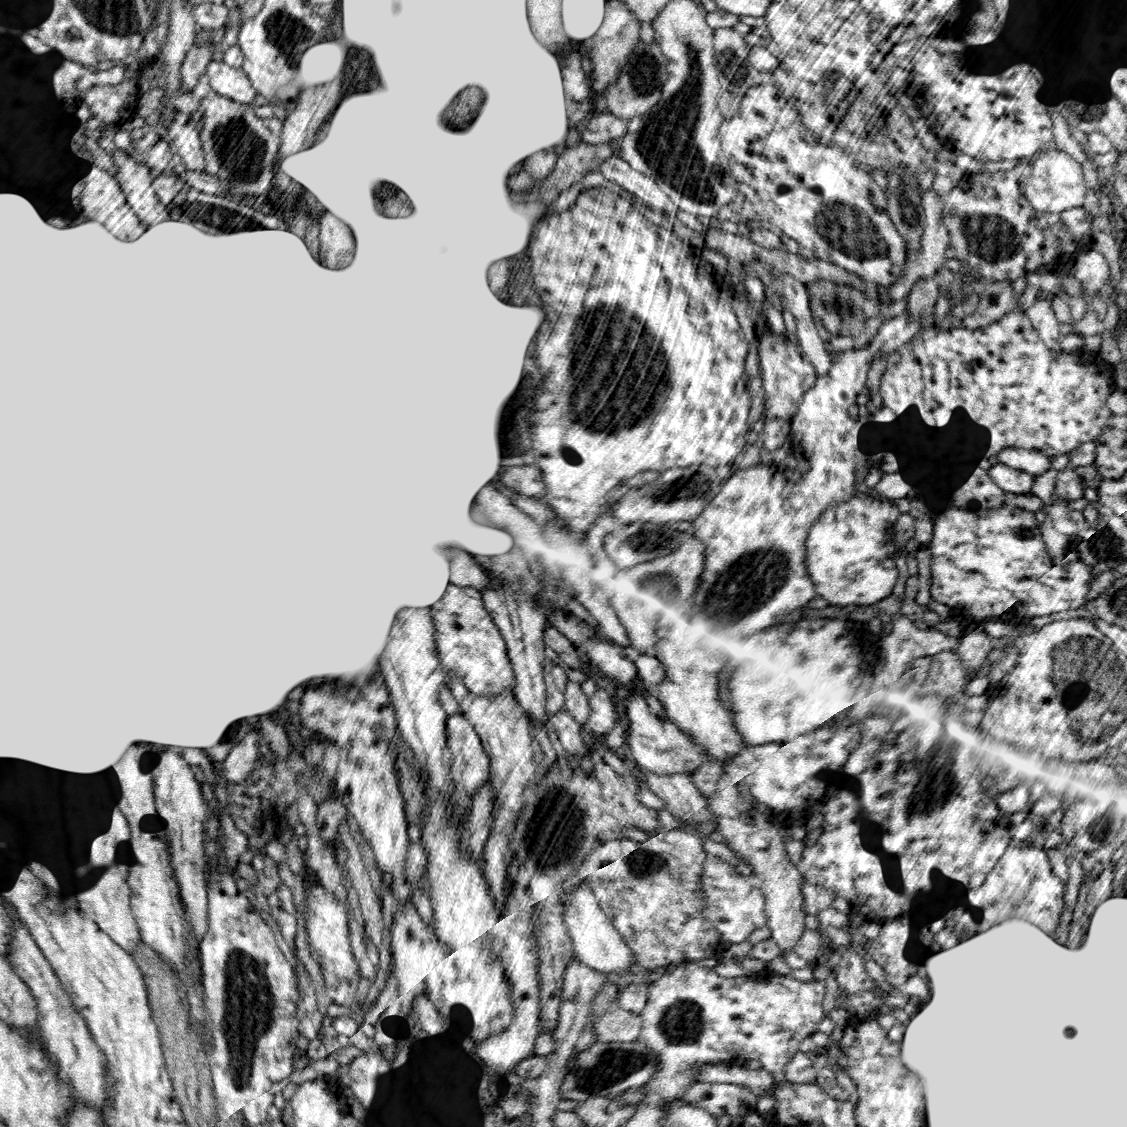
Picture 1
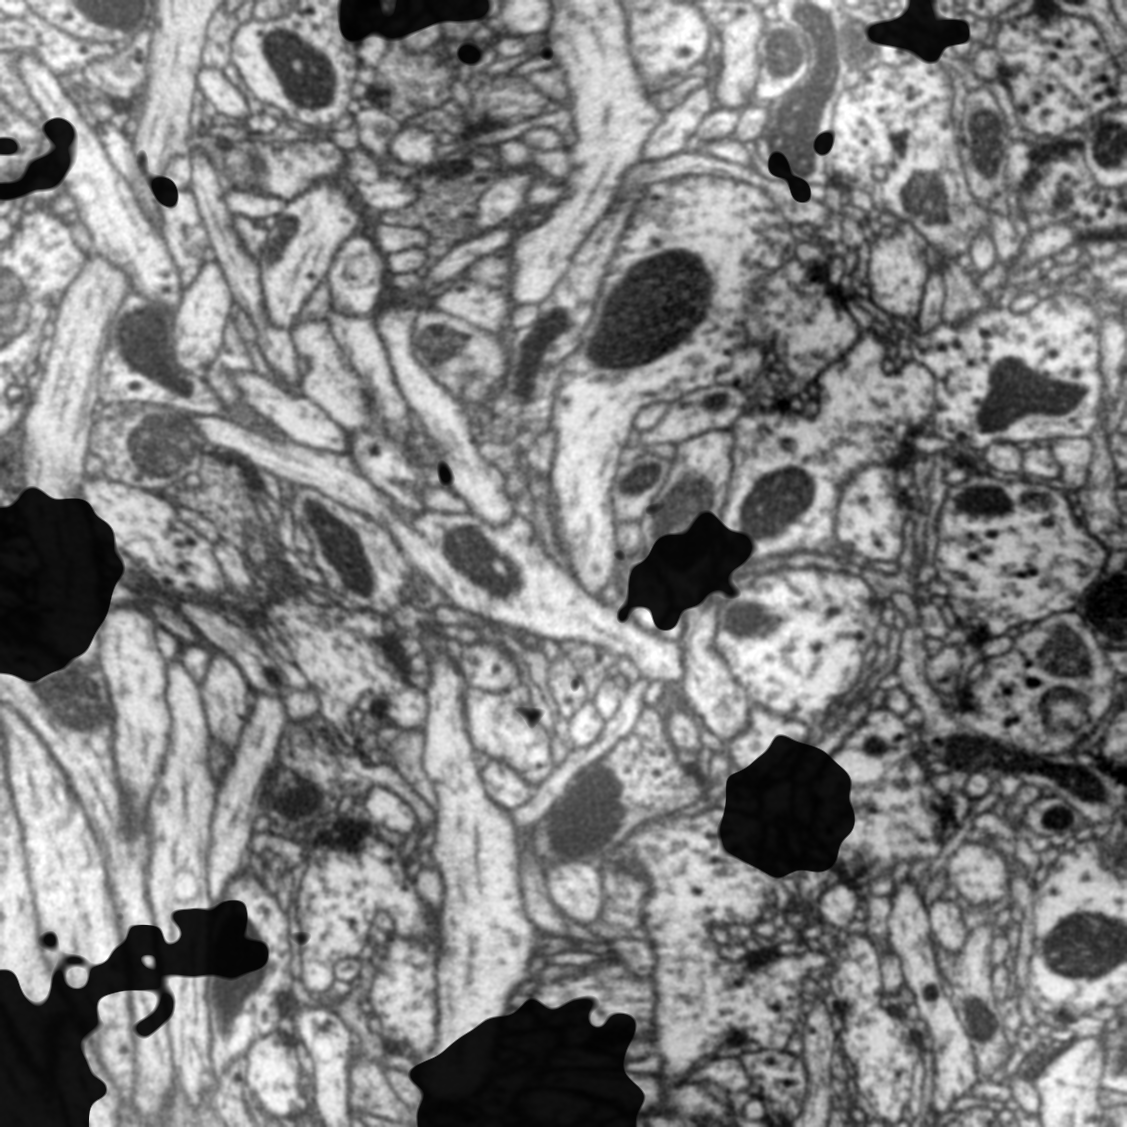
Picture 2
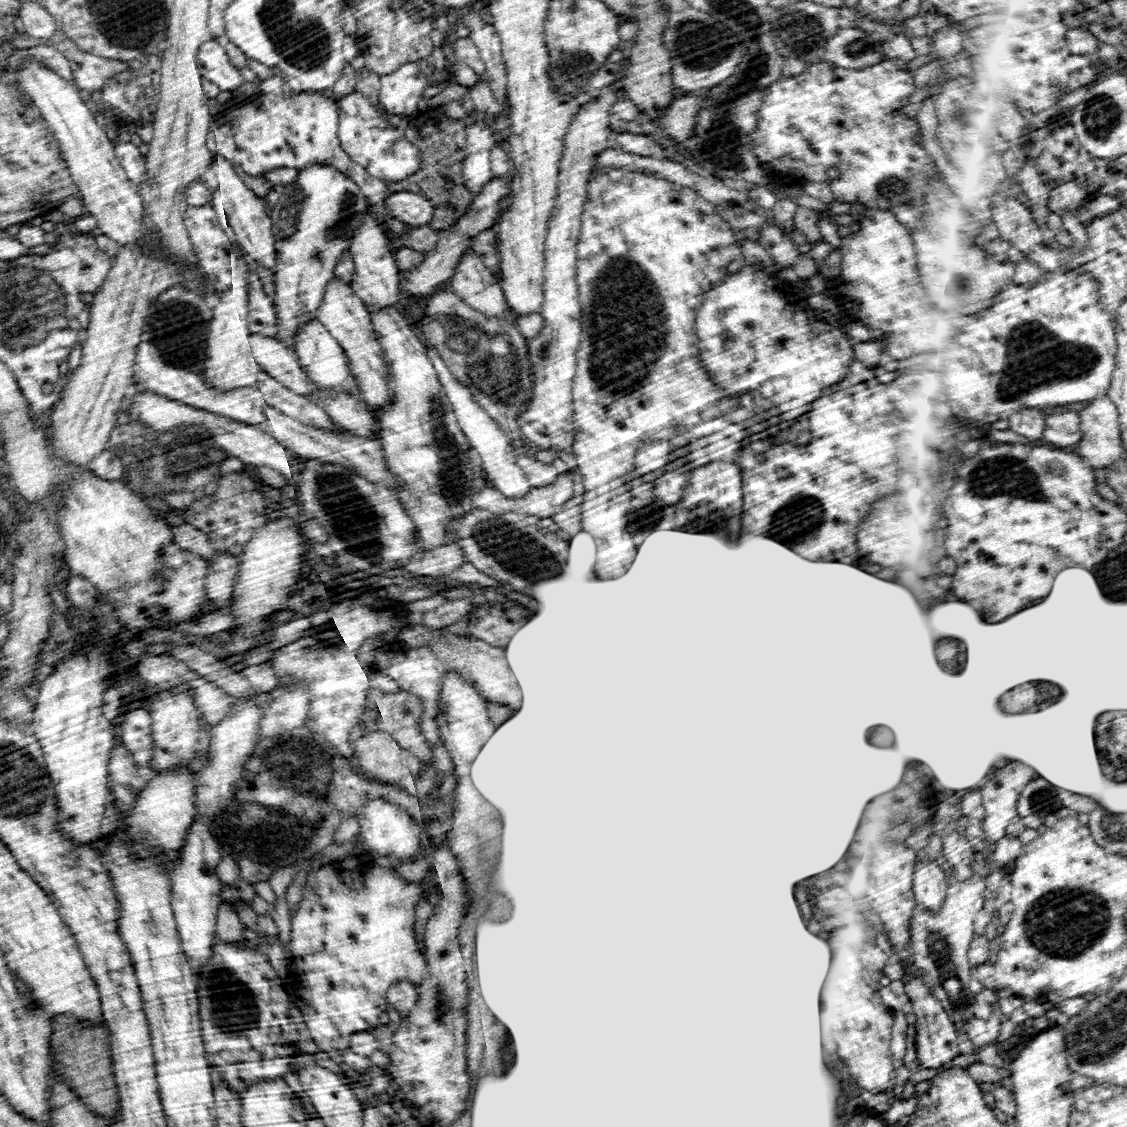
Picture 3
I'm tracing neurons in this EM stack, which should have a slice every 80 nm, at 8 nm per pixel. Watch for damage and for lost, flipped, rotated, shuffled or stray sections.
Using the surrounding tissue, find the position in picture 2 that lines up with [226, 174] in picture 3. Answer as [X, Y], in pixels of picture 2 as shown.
[217, 200]

